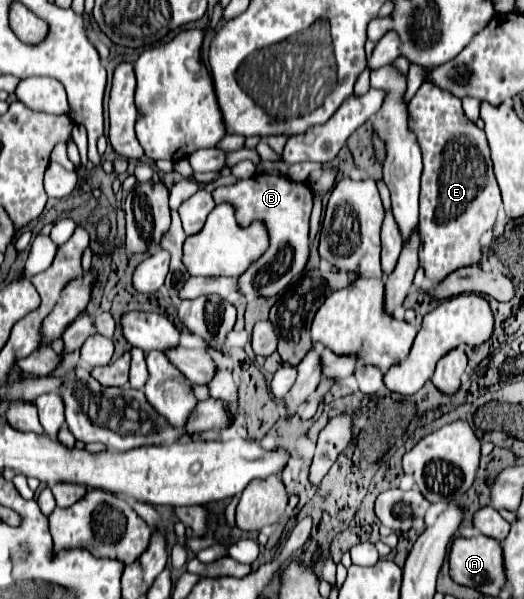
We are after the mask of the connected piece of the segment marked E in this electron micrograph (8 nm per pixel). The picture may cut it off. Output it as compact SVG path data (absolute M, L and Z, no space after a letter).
M424 82L416 96L408 104L408 128L416 134L416 140L422 150L424 172L422 172L422 190L420 190L420 268L432 286L438 286L448 274L458 268L476 266L482 260L482 242L480 238L486 232L494 230L498 210L502 204L500 186L494 176L494 166L490 158L490 146L484 130L480 130L472 120L466 118L462 102L450 96L446 90Z

